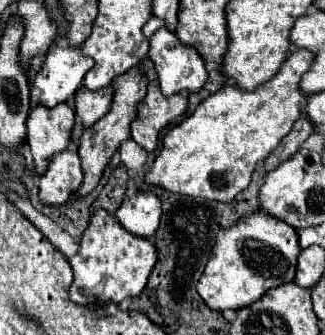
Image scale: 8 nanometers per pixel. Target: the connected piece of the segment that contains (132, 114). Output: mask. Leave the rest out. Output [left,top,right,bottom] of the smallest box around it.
[73,67,147,197]

